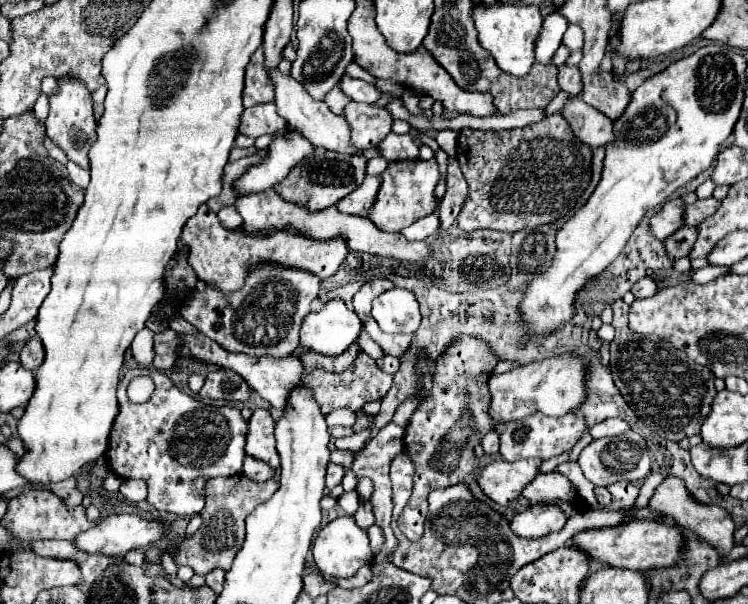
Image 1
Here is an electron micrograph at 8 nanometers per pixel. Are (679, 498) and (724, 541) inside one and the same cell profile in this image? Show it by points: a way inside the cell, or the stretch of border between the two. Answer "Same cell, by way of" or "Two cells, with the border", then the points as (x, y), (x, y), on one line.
Same cell, by way of (707, 514)

